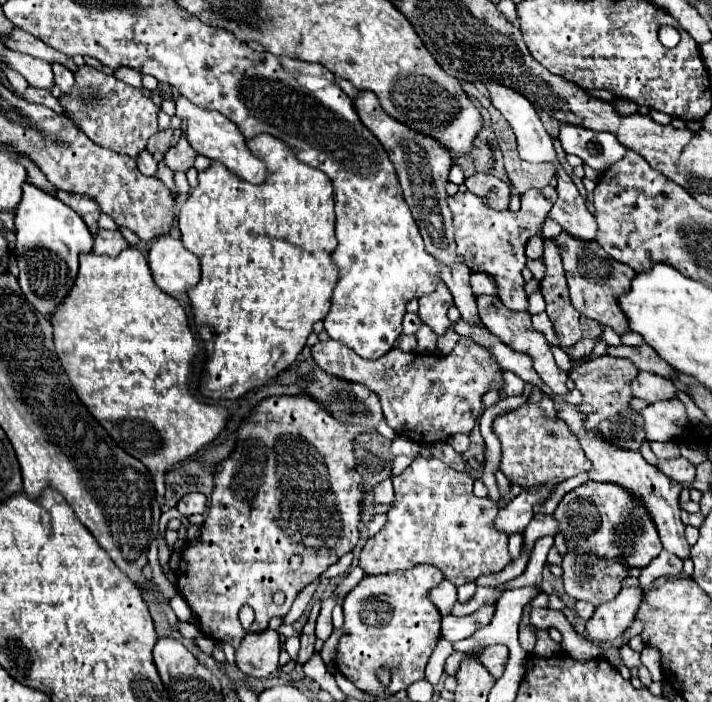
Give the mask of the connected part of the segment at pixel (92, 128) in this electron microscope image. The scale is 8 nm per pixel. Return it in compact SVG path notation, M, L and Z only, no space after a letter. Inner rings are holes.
M81 66L75 74L75 86L71 94L61 94L59 102L67 118L77 122L81 132L95 144L137 158L145 150L149 138L157 132L157 106L145 98L137 88L103 74L91 66Z

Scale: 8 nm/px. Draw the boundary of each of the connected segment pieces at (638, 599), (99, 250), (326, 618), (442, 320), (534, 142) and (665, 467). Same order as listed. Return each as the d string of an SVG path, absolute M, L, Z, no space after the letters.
M623 588L617 598L601 604L593 618L585 626L585 634L589 640L601 644L611 642L621 636L635 620L635 614L643 602L641 588Z
M99 230L95 238L93 254L107 254L111 258L119 256L125 248L129 248L129 242L123 238L119 230Z
M327 598L327 600L321 602L321 614L319 614L319 618L317 618L315 634L317 634L317 638L323 640L323 642L325 642L325 640L331 636L331 632L333 632L333 626L331 626L331 608L333 608L333 606L335 606L333 598Z
M441 282L437 292L419 298L417 314L423 320L423 324L427 324L437 336L443 336L451 328L451 322L447 318L447 310L451 304L453 304L453 296L451 296L449 288Z
M487 82L485 84L487 90L489 90L489 96L491 96L491 102L493 106L505 116L505 120L511 124L511 128L515 130L515 136L517 136L517 146L519 146L519 156L527 162L555 162L557 164L557 156L555 156L555 148L553 148L553 142L551 142L551 136L545 132L537 112L535 112L535 106L519 92L515 92L513 88L507 88L499 82Z
M683 456L673 458L673 460L659 460L659 470L681 484L693 482L695 478L695 466Z

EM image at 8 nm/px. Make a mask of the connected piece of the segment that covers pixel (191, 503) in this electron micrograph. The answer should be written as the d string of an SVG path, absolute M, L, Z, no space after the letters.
M187 494L179 500L177 504L177 510L183 514L183 516L191 516L191 514L203 514L207 508L207 498L205 494Z

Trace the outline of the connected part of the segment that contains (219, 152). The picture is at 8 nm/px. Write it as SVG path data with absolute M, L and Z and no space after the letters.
M179 96L177 98L177 116L183 118L187 122L187 140L193 146L195 152L199 152L201 156L207 156L211 160L221 162L223 166L227 166L237 178L251 182L251 184L261 184L265 180L265 164L255 158L251 154L251 150L247 148L247 140L245 136L239 132L239 128L229 122L229 118L221 116L215 110L201 110L199 106L193 106L187 98Z

